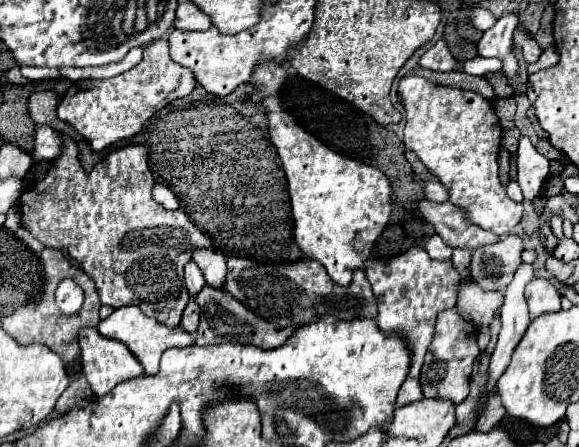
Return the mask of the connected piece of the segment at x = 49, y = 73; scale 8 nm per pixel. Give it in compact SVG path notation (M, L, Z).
M18 64L18 66L20 66L22 76L28 78L28 80L34 80L34 82L38 82L38 80L56 80L56 78L60 78L58 68L28 68L28 66L24 66L24 64Z

